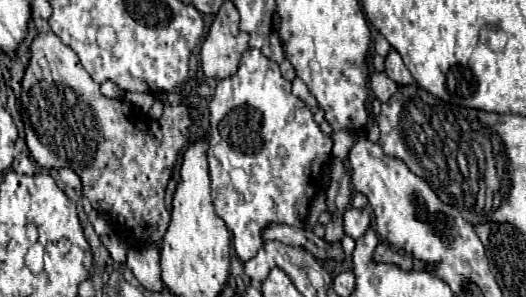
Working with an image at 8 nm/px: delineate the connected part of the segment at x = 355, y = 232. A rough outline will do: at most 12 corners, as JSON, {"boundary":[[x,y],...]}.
{"boundary":[[370,206],[344,214],[346,234],[362,238],[370,228]]}

